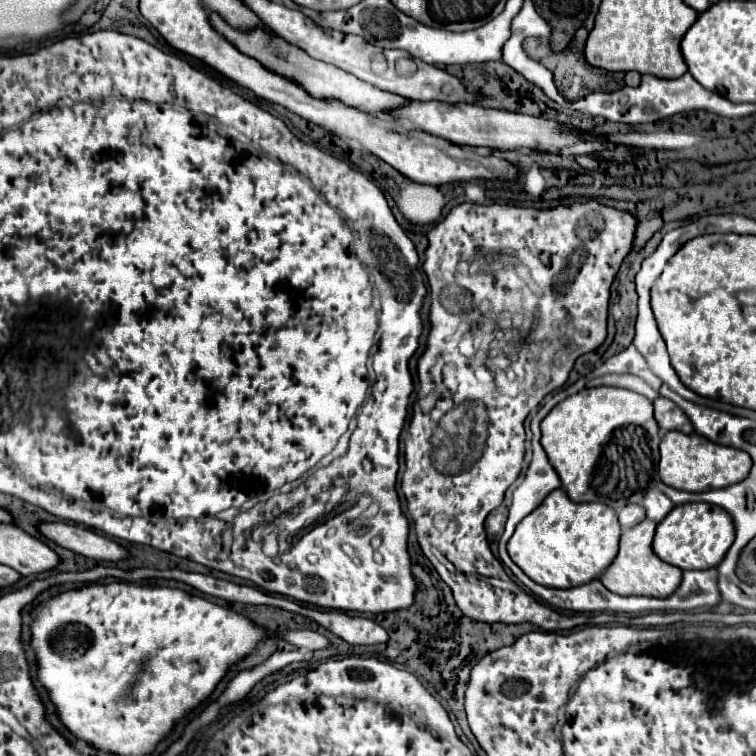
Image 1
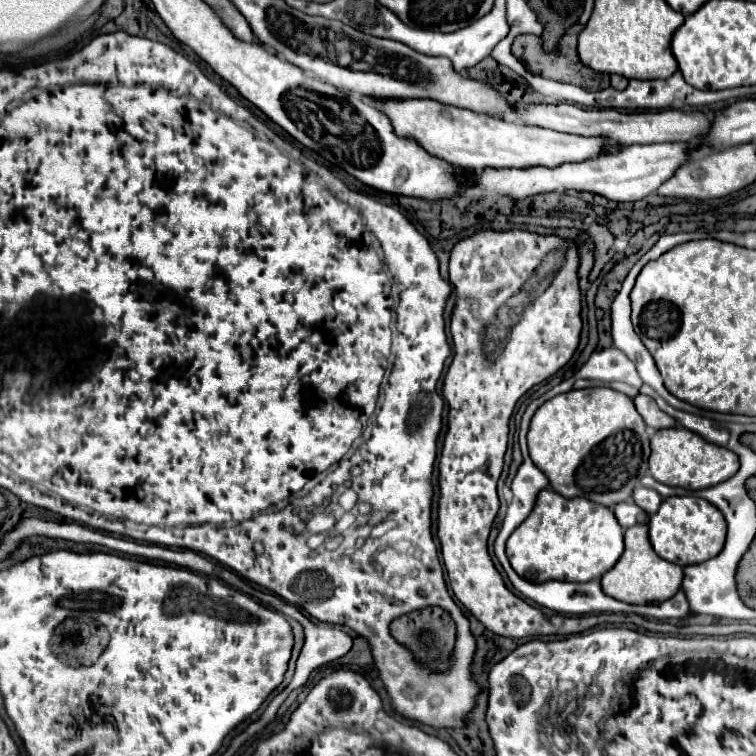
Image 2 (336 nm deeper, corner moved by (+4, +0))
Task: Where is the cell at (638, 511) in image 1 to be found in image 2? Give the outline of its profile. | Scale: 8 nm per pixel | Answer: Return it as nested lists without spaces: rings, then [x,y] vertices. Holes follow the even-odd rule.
[[[618,503],[614,507],[614,515],[622,529],[628,529],[638,523],[648,523],[648,513],[644,513],[636,503]]]

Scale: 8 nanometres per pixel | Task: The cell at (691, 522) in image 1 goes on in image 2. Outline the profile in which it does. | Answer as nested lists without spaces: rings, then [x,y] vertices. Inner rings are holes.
[[[684,495],[684,497],[668,497],[662,501],[660,509],[650,517],[650,543],[654,551],[680,567],[696,565],[716,557],[726,543],[726,521],[724,515],[706,499]]]

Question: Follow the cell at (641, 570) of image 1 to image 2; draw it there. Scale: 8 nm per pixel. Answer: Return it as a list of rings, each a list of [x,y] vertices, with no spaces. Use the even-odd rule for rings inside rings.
[[[634,525],[626,529],[624,543],[626,543],[626,549],[622,557],[600,581],[604,593],[618,601],[636,603],[636,605],[638,603],[640,605],[642,603],[662,603],[664,599],[670,599],[682,585],[682,577],[684,577],[682,567],[676,567],[674,563],[664,563],[664,559],[660,559],[656,551],[652,551],[652,543],[648,543],[646,525]]]

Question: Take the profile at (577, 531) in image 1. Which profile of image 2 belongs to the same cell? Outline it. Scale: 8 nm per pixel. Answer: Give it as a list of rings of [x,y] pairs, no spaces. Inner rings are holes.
[[[552,489],[538,493],[532,515],[510,535],[506,555],[516,573],[532,583],[540,581],[592,581],[610,571],[624,551],[624,533],[614,511],[584,497],[566,499]]]

